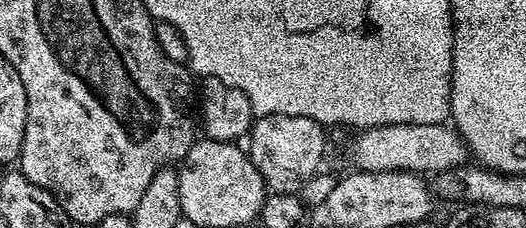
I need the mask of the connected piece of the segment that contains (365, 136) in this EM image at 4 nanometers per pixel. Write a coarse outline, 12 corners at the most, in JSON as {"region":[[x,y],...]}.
{"region":[[371,124],[360,170],[438,172],[468,161],[447,124]]}

